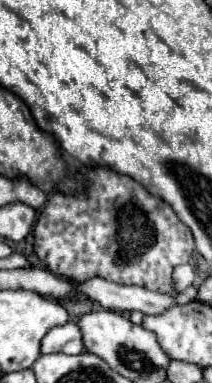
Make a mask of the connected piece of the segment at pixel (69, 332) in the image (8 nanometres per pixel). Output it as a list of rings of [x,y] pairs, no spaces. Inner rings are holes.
[[[75,322],[53,328],[41,342],[41,354],[51,354],[51,352],[81,354],[83,350],[85,344],[81,340],[81,328],[77,328]]]

